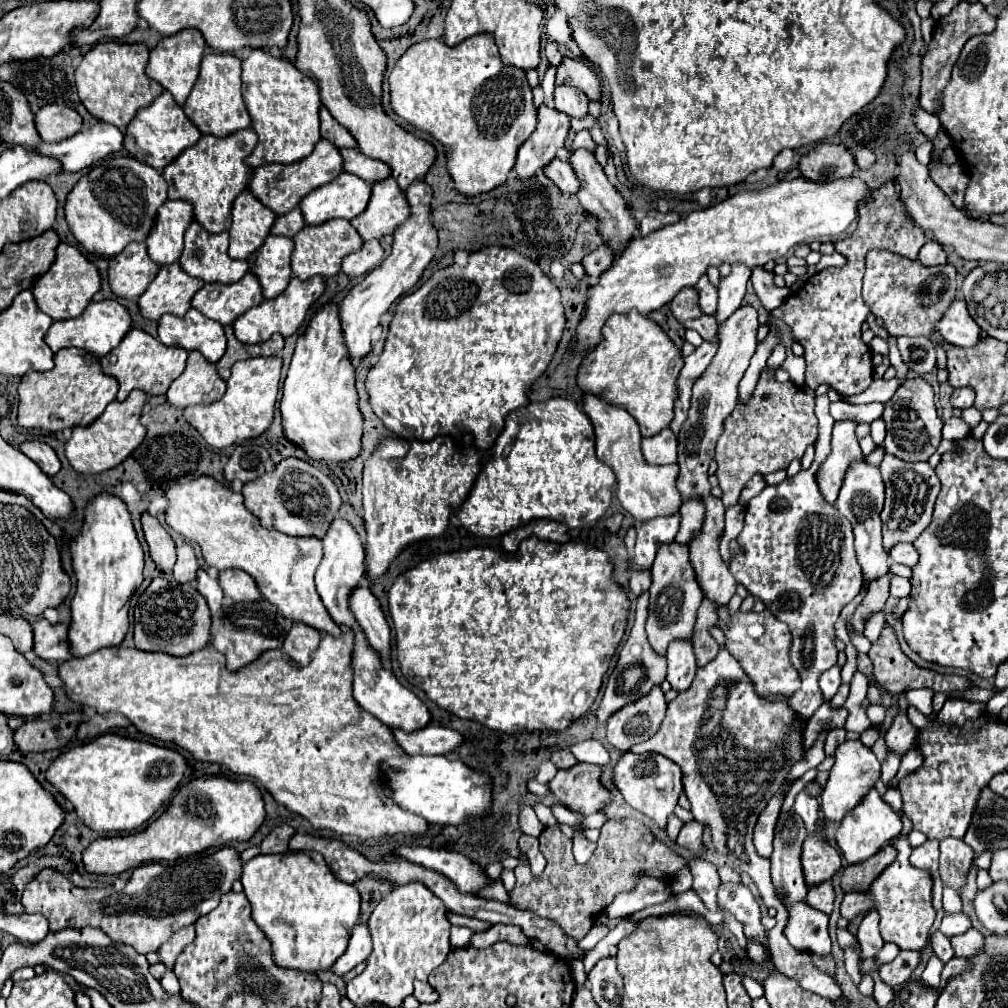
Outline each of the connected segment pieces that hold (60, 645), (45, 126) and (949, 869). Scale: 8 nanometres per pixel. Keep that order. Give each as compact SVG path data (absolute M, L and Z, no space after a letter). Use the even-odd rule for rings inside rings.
M38 620L34 628L34 652L44 660L72 660L74 654L68 646L68 624L50 624L48 620Z
M46 104L36 112L36 130L40 138L48 144L62 142L80 132L80 128L82 128L82 116L70 106Z
M948 838L940 842L940 878L944 886L950 886L962 894L972 862L974 852L966 846L964 840Z

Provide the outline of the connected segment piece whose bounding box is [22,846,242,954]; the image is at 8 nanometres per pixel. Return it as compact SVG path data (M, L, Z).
M228 846L180 858L170 864L142 864L120 892L114 888L78 888L58 870L44 868L26 884L22 904L28 914L44 914L50 930L92 926L108 934L112 942L122 942L132 946L138 954L148 954L158 952L174 932L214 910L220 896L230 892L240 870L242 862L238 852Z

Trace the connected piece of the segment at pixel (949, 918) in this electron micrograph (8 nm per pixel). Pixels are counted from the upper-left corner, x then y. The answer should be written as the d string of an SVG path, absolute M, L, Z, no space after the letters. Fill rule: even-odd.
M962 912L962 914L944 914L942 924L940 924L940 932L946 934L948 938L954 938L958 934L964 934L970 930L970 918Z

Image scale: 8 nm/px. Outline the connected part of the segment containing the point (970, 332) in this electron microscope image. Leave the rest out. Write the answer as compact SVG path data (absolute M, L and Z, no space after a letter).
M954 300L952 306L946 310L944 318L936 324L942 338L954 346L976 346L982 338L980 326L972 322L962 300Z

